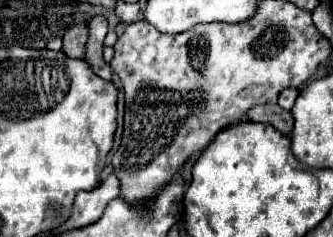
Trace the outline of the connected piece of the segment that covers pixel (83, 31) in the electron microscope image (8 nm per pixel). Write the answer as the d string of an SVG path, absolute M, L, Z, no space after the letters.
M80 23L80 25L74 25L70 27L66 33L64 33L64 47L62 51L72 57L72 59L82 59L86 49L86 37L88 37L88 27L86 23Z

